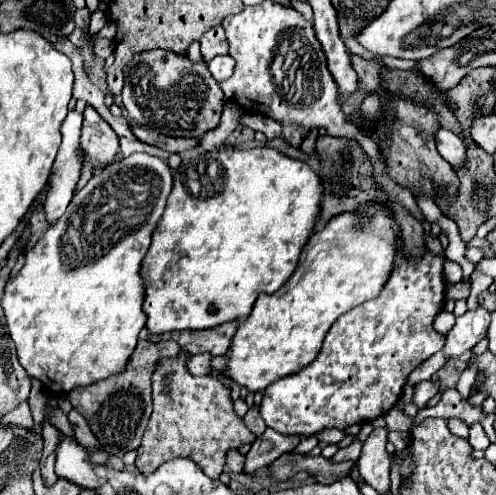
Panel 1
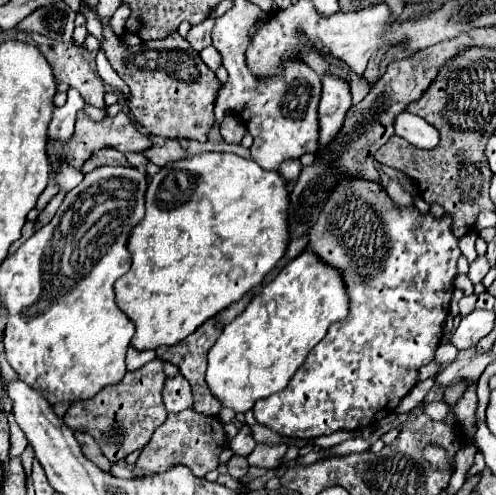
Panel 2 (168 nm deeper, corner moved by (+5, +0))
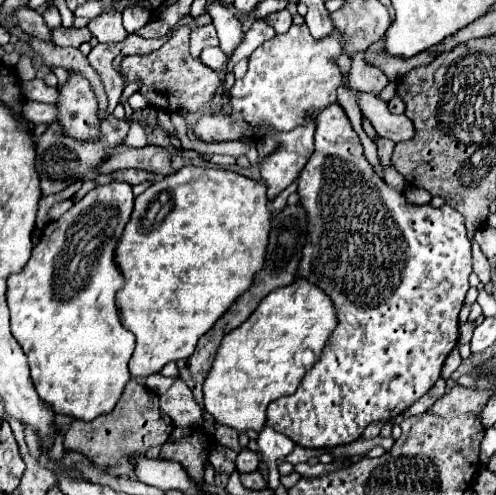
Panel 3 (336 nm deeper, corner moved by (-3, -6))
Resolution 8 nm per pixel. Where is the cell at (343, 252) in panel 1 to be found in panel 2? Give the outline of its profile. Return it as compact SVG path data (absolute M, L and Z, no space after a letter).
M304 250L304 254L288 262L268 284L264 284L262 292L258 292L252 298L252 302L246 306L242 314L238 314L228 326L224 326L216 344L208 352L208 370L206 370L208 388L216 398L220 398L224 406L244 414L256 404L256 400L284 390L294 372L302 366L302 362L310 354L310 350L326 336L328 326L344 320L348 312L350 312L350 298L342 272L320 260L312 250Z

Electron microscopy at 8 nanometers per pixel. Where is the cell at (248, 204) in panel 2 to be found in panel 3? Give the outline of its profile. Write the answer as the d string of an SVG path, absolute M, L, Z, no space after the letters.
M184 166L182 170L162 178L160 182L154 182L148 190L144 190L134 200L132 218L128 220L120 240L116 242L116 266L120 268L120 272L124 276L124 286L116 292L116 306L120 310L124 328L128 328L136 336L136 350L128 364L128 370L134 378L160 372L164 364L168 364L172 360L184 360L194 352L198 338L202 334L206 334L212 328L212 324L236 302L236 296L240 296L240 292L244 292L244 288L248 288L252 284L252 276L256 274L260 264L264 264L264 244L268 244L268 224L270 224L270 212L268 212L268 198L266 198L264 182L254 182L250 178L244 178L242 174L236 174L230 170L220 170L220 168Z

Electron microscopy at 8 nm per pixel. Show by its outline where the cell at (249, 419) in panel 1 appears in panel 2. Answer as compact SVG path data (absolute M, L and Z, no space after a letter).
M242 424L238 434L230 440L230 450L234 450L234 454L238 454L238 456L248 456L254 450L254 446L256 446L256 442L252 438L250 426Z

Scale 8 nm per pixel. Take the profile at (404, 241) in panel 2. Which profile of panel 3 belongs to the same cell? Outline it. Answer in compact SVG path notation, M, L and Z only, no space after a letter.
M334 104L332 108L324 108L324 112L320 112L320 116L316 118L316 146L314 146L314 152L312 152L308 164L300 172L296 192L300 196L298 204L306 210L306 216L308 216L308 242L302 248L302 260L300 260L300 268L298 268L296 276L318 286L322 292L334 292L338 326L330 334L328 344L324 346L324 350L320 354L320 360L304 374L298 390L292 396L278 398L268 406L268 412L266 412L268 422L266 424L270 428L274 428L276 432L286 434L298 446L334 448L334 446L342 446L342 444L350 444L350 442L358 440L362 436L364 428L374 420L388 422L390 418L396 418L398 414L402 414L410 404L414 404L418 398L422 398L436 384L436 380L440 378L440 370L444 366L446 356L458 344L458 312L460 312L464 298L466 298L466 292L468 292L468 276L472 272L472 252L470 252L470 240L468 240L466 228L464 228L464 216L460 216L460 212L456 212L448 204L444 204L440 208L434 208L432 204L422 204L422 206L410 204L404 198L404 192L390 188L374 172L374 168L370 166L370 162L364 156L360 138L352 130L350 120L346 118L340 104Z

